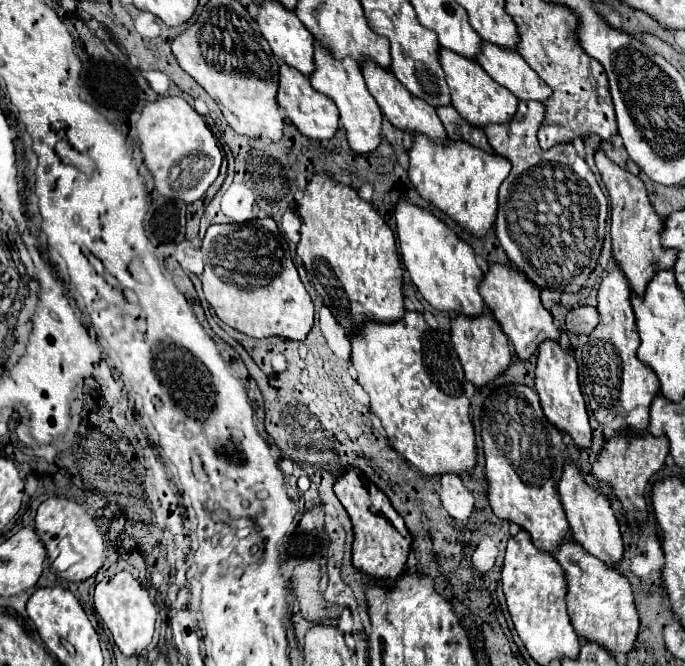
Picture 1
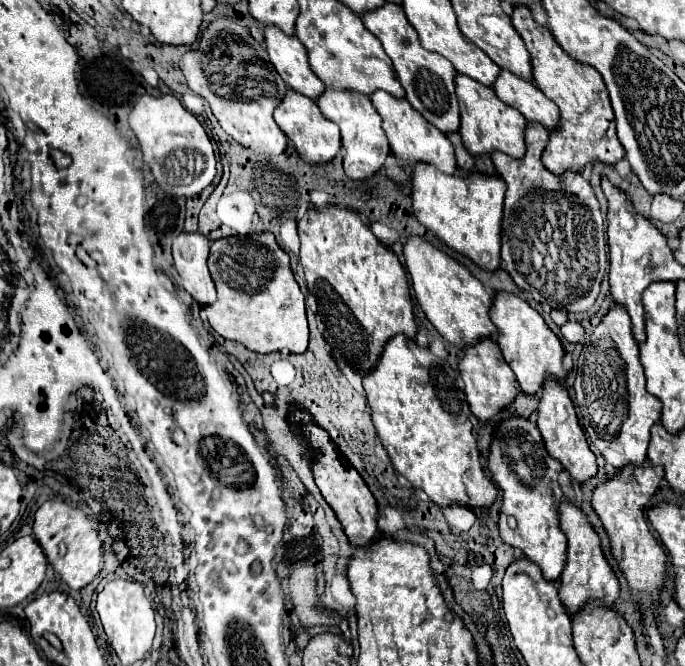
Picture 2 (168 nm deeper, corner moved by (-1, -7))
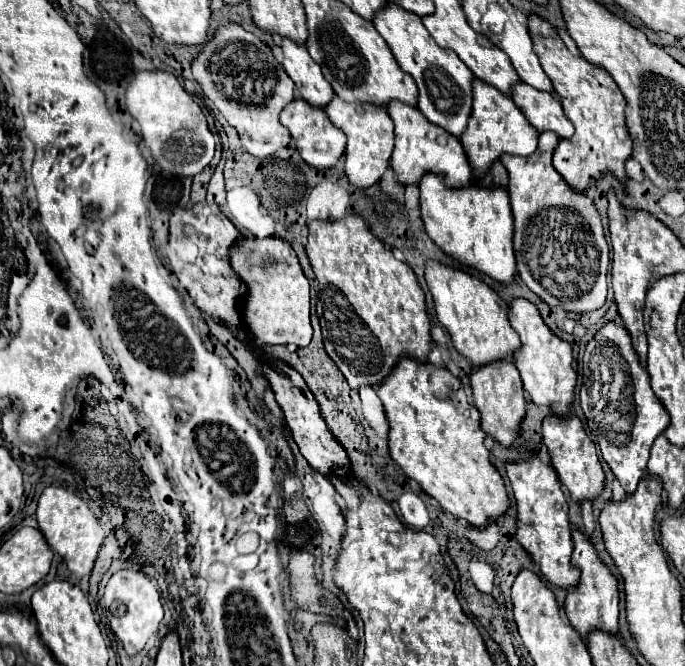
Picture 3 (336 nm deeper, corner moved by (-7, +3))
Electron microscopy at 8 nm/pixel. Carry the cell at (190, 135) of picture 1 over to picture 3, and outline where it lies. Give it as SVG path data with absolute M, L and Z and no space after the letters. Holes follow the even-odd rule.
M136 71L126 89L126 107L140 123L142 139L156 163L174 175L198 175L214 157L214 135L198 103L184 91L172 71Z

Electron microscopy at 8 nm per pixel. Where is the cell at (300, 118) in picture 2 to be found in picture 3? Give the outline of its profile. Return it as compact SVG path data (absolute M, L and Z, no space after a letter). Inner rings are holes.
M292 101L290 105L286 105L286 109L280 113L280 123L290 131L292 139L296 141L296 149L300 153L300 157L314 169L330 169L336 165L336 161L342 157L344 147L346 147L346 135L330 125L330 119L326 117L324 111L320 109L310 109L310 105L306 105L306 101Z

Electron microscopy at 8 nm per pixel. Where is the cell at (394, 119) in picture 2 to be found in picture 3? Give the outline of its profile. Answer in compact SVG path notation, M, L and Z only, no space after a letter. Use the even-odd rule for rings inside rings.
M392 101L386 107L386 111L392 117L396 127L396 147L390 159L390 167L394 169L398 183L402 183L404 187L418 185L426 173L442 175L448 187L464 187L470 183L472 169L464 155L462 143L456 137L440 129L438 125L432 125L430 121L426 121L426 117L422 117L422 113L416 107L404 105L400 101Z

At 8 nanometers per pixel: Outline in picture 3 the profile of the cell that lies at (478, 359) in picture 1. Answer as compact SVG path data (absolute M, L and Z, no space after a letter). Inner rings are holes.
M506 361L506 365L490 365L490 369L474 369L474 373L470 375L470 385L476 409L482 415L482 429L500 445L512 447L512 443L520 435L520 423L526 415L522 379L514 363Z

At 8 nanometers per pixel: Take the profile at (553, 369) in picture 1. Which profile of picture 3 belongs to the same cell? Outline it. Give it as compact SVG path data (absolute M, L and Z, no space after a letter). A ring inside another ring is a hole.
M548 415L542 423L542 441L548 447L552 467L556 471L560 483L568 489L570 497L578 503L594 501L604 489L604 471L598 461L596 447L592 443L592 439L586 435L580 419L574 415L568 415L568 417Z

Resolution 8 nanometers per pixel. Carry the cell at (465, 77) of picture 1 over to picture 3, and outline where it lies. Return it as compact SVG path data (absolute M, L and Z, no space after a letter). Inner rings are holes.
M474 81L474 107L468 127L460 137L460 143L472 167L472 177L480 179L492 167L492 163L500 159L500 155L504 153L510 155L534 153L538 143L538 133L534 133L534 129L526 125L526 117L522 117L520 109L516 109L510 97L502 97L498 89L490 89L488 85L482 85L482 81Z

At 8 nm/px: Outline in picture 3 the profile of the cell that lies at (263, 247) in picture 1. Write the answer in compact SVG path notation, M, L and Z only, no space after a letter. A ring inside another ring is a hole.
M242 237L230 253L232 269L248 285L242 307L244 325L250 335L264 345L298 345L306 347L312 339L310 325L310 285L302 273L298 257L288 241L280 237Z

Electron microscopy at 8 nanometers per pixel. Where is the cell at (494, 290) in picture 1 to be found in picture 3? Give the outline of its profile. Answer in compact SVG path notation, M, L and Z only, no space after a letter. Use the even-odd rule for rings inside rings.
M514 299L508 317L522 341L522 349L518 351L518 357L514 357L514 365L520 371L524 391L530 395L534 405L546 407L550 413L558 417L566 417L574 401L574 387L576 387L576 371L572 367L574 363L572 347L566 341L552 335L552 331L542 321L536 305L526 299Z

